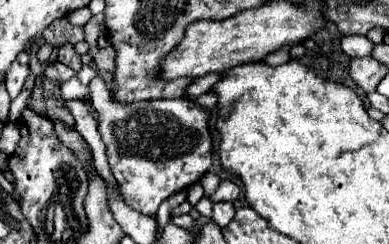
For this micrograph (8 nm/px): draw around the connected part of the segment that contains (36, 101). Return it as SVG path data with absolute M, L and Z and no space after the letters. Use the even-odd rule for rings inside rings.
M37 76L37 84L33 88L33 100L31 100L31 106L29 106L35 114L45 110L45 106L43 106L43 92L41 92L41 80L43 80L43 76Z

